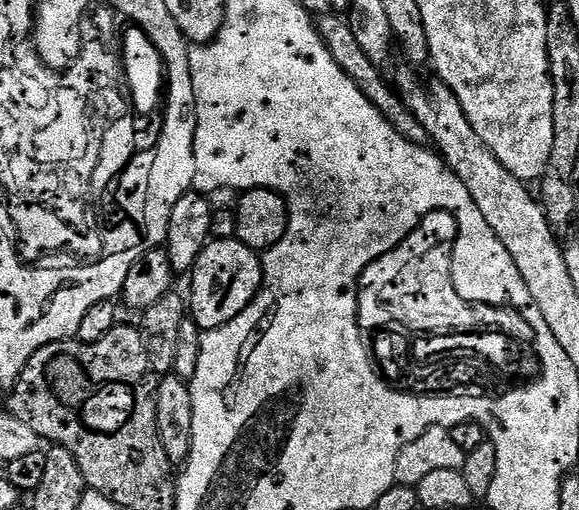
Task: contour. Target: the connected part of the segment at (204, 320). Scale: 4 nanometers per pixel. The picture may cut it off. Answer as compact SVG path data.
M213 238L197 257L190 278L190 317L197 323L201 332L213 331L234 321L234 317L238 317L249 307L263 284L264 268L261 256L239 239Z

